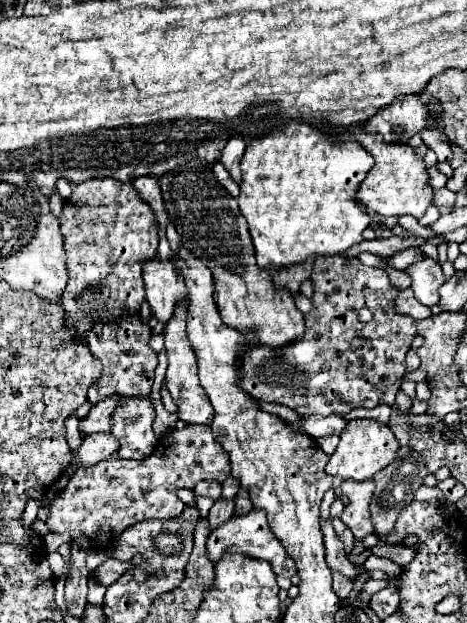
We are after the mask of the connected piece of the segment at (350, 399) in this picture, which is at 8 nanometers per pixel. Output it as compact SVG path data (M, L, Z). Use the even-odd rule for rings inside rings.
M330 255L330 257L316 257L312 267L312 311L304 317L306 319L306 333L300 339L300 345L290 343L286 349L248 349L244 361L244 381L242 389L246 389L252 397L258 401L274 401L288 405L302 417L310 415L322 415L328 417L330 413L350 413L356 407L372 409L380 403L380 395L386 393L386 389L400 379L406 373L404 355L410 349L412 339L416 337L416 321L412 317L394 313L390 309L390 301L394 301L396 289L392 285L384 285L386 275L382 269L366 267L360 263L358 257L342 257L342 255ZM362 307L368 307L372 311L370 323L358 321L358 311Z

